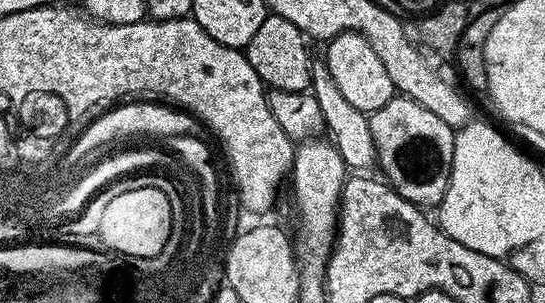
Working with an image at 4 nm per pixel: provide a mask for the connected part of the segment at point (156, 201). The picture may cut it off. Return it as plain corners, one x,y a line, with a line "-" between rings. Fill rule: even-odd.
146,184
141,190
131,189
126,195
112,195
103,206
98,233
104,236
103,244
109,250
125,252
127,256
154,257
166,247
172,229
171,203
160,189

